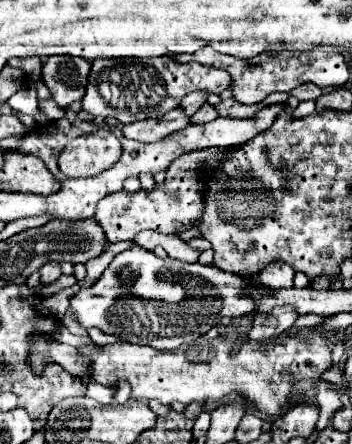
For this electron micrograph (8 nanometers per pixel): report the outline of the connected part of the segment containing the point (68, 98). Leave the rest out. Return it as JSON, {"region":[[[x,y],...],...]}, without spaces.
{"region":[[[48,56],[42,68],[42,78],[60,108],[82,100],[88,84],[90,62],[76,56]]]}

